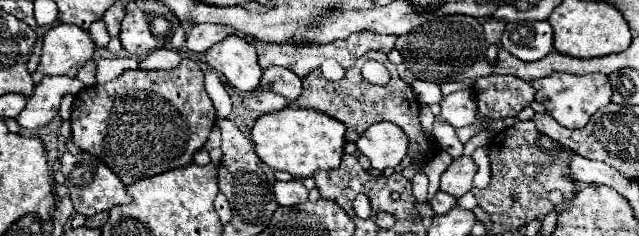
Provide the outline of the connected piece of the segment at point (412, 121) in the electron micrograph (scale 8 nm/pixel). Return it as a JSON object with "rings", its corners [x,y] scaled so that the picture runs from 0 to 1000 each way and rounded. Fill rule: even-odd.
{"rings":[[[576,225],[570,242],[563,242],[557,258],[554,284],[541,292],[541,318],[532,335],[532,343],[510,343],[504,326],[504,309],[495,292],[488,301],[476,343],[473,343],[473,403],[466,411],[463,428],[463,453],[469,462],[498,462],[504,479],[510,479],[513,496],[520,504],[529,504],[541,530],[541,597],[551,597],[557,606],[560,581],[582,530],[582,521],[592,521],[592,513],[610,513],[617,530],[623,530],[642,589],[642,665],[645,665],[645,691],[660,691],[664,657],[670,657],[673,640],[682,648],[679,631],[679,597],[670,589],[664,564],[660,564],[660,538],[657,538],[657,453],[654,453],[654,419],[645,386],[642,360],[635,360],[623,309],[620,309],[620,275],[610,275],[606,233],[595,233],[595,225]],[[576,250],[595,250],[607,301],[610,301],[610,343],[601,360],[601,369],[592,369],[592,360],[582,360],[576,352],[570,326],[567,326],[567,275],[576,258]]]}

